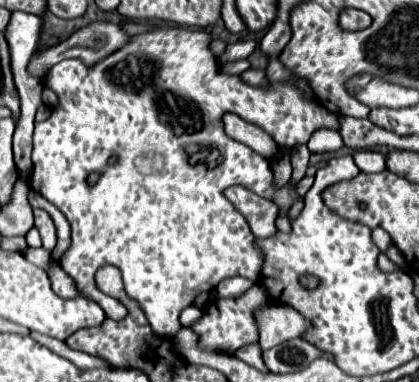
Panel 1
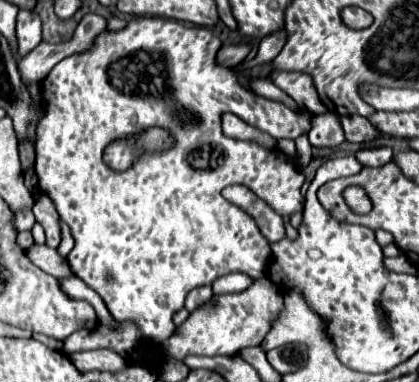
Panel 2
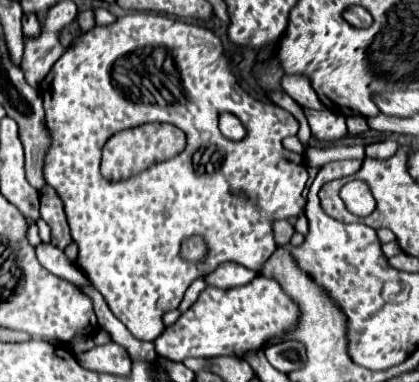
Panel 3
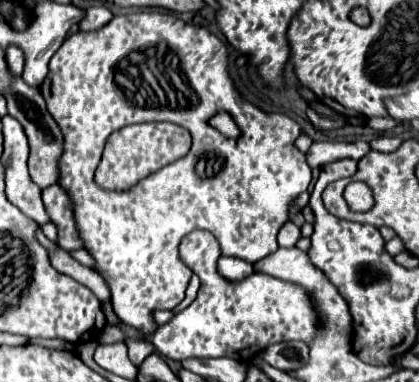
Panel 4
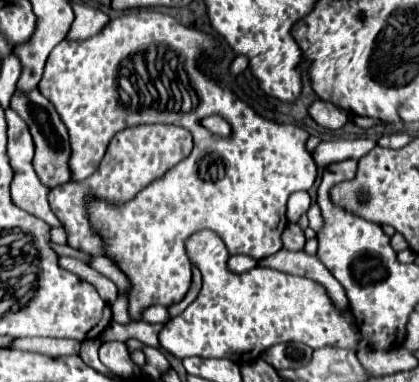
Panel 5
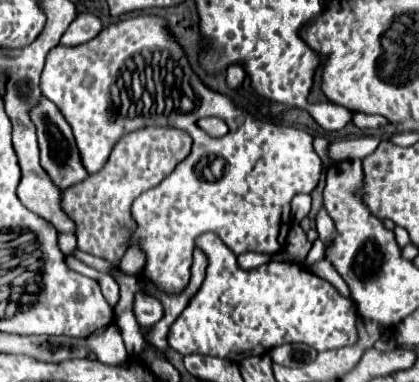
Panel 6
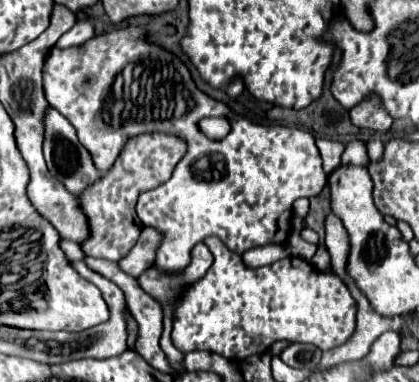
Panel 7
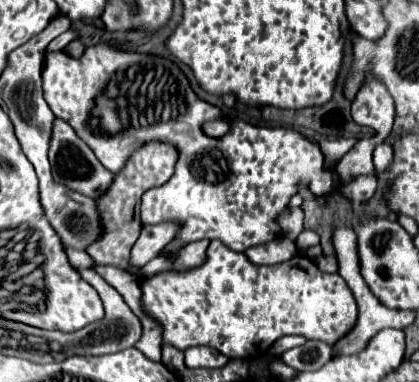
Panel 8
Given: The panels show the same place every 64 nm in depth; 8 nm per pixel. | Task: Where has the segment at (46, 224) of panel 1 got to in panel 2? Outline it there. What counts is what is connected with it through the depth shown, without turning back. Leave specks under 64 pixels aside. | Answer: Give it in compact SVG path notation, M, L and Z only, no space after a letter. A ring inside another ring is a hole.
M38 192L36 204L34 204L34 216L36 222L40 222L46 230L46 244L50 248L58 248L62 234L60 234L60 214L54 206L54 202L50 200L50 196L46 196L44 192Z

